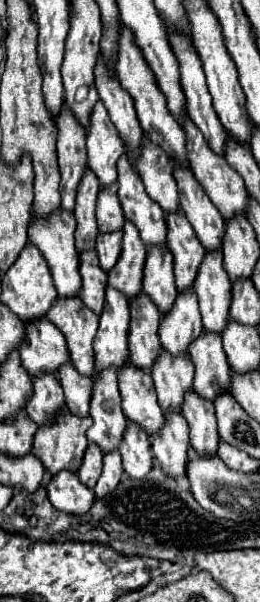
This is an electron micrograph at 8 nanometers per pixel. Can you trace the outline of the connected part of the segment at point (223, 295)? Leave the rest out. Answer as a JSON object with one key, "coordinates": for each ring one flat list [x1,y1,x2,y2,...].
{"coordinates":[[208,252,204,256,194,282,194,292,198,296,204,330,222,334,228,324,232,302,232,282,222,268,222,254]]}

